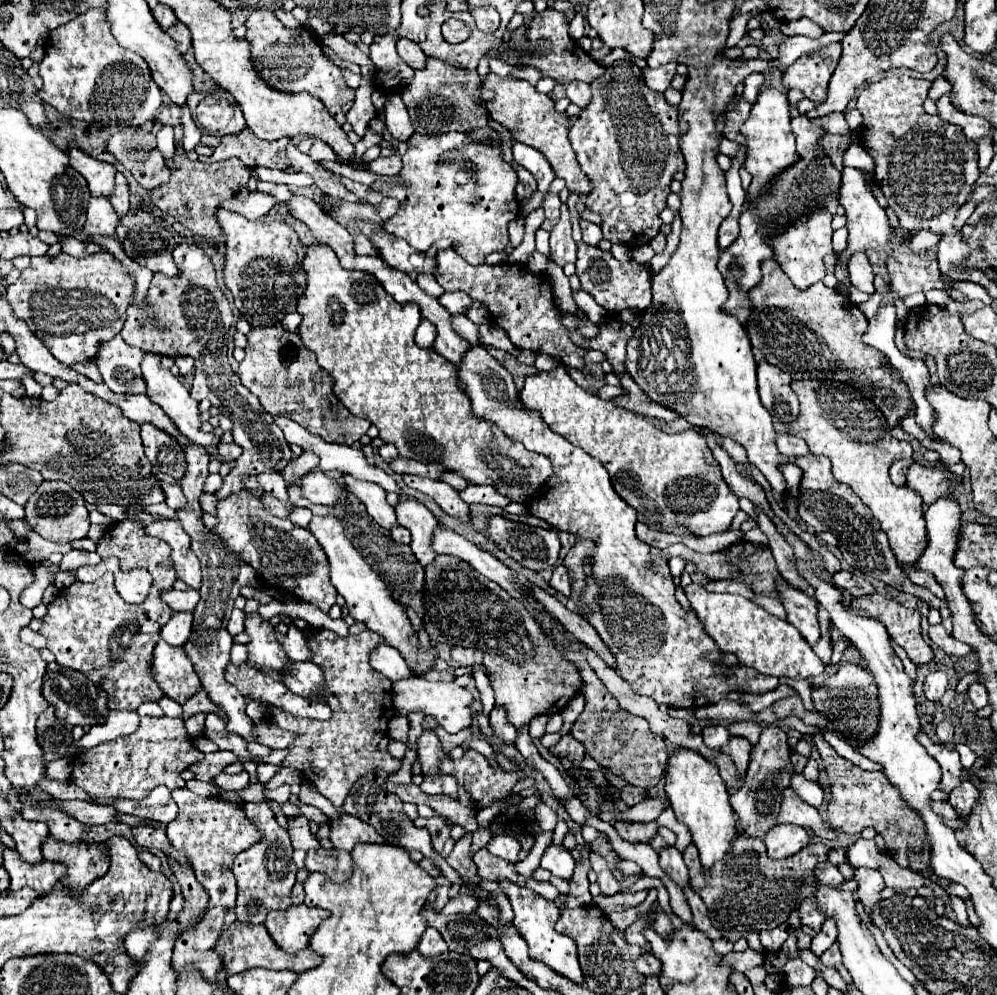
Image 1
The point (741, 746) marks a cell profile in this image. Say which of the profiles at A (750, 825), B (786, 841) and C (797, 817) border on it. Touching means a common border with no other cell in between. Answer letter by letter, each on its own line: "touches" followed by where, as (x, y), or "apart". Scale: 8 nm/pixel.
A: touches (748, 762)
B: apart
C: apart

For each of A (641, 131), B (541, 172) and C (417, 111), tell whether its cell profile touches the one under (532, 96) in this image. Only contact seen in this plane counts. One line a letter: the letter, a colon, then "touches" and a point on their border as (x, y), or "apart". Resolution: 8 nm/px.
A: touches (579, 163)
B: touches (539, 152)
C: touches (479, 101)

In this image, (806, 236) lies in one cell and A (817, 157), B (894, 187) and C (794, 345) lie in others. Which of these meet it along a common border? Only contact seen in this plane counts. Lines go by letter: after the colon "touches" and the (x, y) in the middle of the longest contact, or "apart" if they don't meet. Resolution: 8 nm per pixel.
A: touches (790, 226)
B: apart
C: touches (791, 279)

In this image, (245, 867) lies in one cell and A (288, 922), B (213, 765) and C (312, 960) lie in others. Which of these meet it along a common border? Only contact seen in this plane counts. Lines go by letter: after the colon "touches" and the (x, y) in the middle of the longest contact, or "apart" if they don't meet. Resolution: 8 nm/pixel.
A: touches (275, 909)
B: apart
C: touches (249, 922)

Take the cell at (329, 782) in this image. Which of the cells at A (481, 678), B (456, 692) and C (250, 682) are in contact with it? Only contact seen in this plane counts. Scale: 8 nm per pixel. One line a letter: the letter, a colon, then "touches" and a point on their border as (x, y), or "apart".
A: apart
B: touches (391, 699)
C: touches (305, 717)

